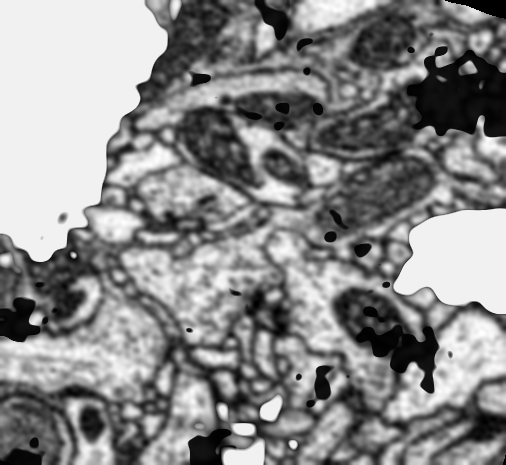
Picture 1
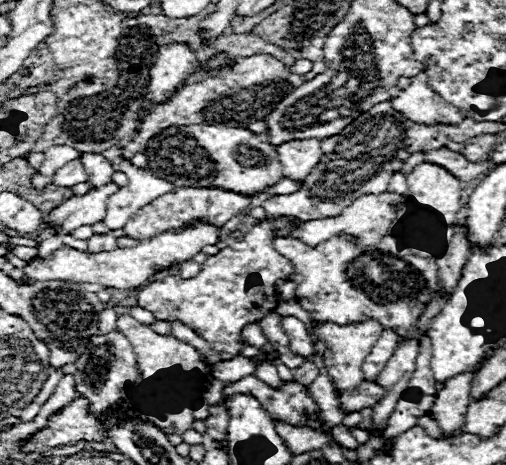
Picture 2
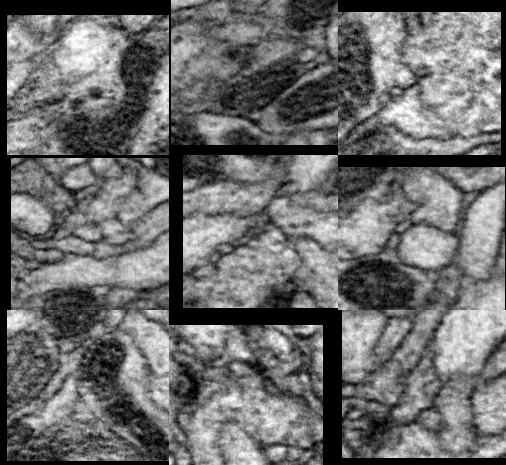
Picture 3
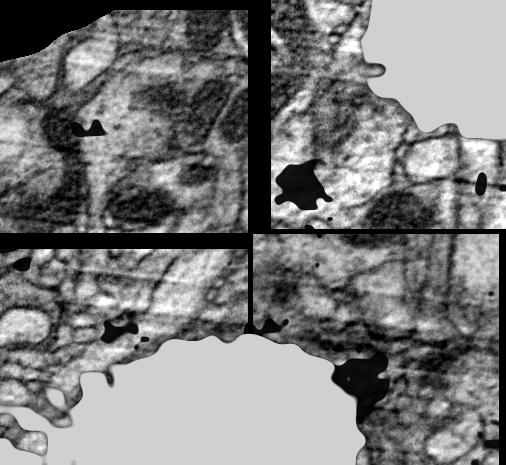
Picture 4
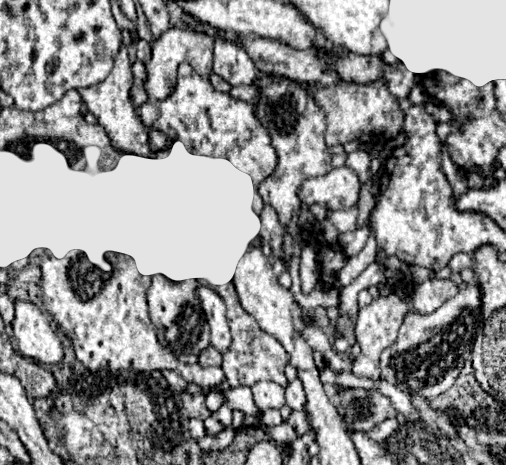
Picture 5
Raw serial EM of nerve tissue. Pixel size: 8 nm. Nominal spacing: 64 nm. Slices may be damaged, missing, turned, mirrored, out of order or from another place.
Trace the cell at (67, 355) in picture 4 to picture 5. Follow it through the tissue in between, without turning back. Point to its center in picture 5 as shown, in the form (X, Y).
(298, 419)

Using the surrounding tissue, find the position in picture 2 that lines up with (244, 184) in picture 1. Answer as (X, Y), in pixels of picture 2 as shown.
(230, 189)

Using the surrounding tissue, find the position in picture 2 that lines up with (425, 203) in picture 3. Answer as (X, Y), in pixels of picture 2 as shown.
(426, 192)

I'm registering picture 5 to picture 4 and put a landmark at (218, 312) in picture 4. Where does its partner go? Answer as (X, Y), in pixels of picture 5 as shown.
(306, 279)

